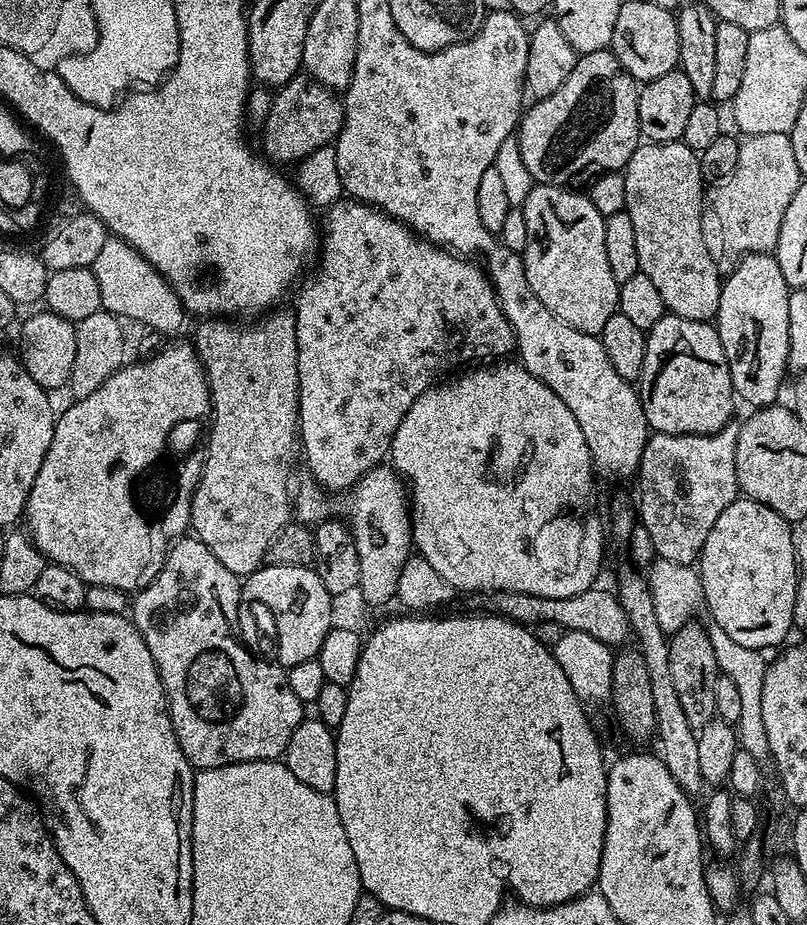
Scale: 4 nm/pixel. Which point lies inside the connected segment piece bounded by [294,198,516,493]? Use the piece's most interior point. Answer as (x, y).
(388, 313)

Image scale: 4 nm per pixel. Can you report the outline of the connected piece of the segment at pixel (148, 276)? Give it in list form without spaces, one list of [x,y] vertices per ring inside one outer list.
[[[109,238],[106,246],[102,246],[98,258],[94,258],[91,270],[94,278],[98,278],[98,294],[103,311],[111,312],[113,316],[125,321],[133,320],[132,324],[136,326],[145,324],[145,329],[156,334],[183,330],[186,319],[184,303],[176,297],[175,290],[164,275],[125,240]]]

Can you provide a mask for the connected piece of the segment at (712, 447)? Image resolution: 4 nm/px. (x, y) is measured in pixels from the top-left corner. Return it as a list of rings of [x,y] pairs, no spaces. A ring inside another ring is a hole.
[[[729,422],[722,430],[718,430],[714,434],[706,434],[705,436],[675,436],[674,434],[666,434],[665,432],[652,432],[648,437],[646,446],[642,450],[642,458],[640,459],[640,467],[638,469],[638,477],[640,476],[640,504],[638,503],[638,524],[646,530],[646,534],[650,534],[650,542],[652,543],[653,553],[659,558],[668,559],[670,562],[678,564],[695,565],[700,559],[700,551],[706,542],[706,534],[710,534],[714,522],[718,522],[722,510],[726,510],[726,506],[730,506],[738,499],[738,485],[736,483],[736,447],[738,446],[738,434],[740,433],[740,424]]]

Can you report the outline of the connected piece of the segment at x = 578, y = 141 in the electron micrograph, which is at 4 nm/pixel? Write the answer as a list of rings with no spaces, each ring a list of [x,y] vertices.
[[[611,50],[585,52],[570,70],[566,82],[546,98],[535,101],[521,115],[518,125],[518,143],[522,163],[532,175],[536,184],[571,185],[575,176],[585,172],[588,178],[595,178],[601,172],[618,172],[630,162],[634,150],[642,143],[638,126],[638,98],[640,88],[632,75],[618,62]]]

